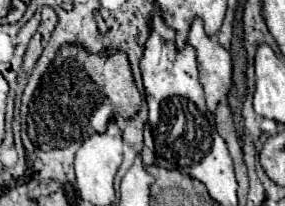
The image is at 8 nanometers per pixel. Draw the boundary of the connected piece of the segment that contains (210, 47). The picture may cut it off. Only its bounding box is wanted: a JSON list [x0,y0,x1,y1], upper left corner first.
[189,17,231,111]

